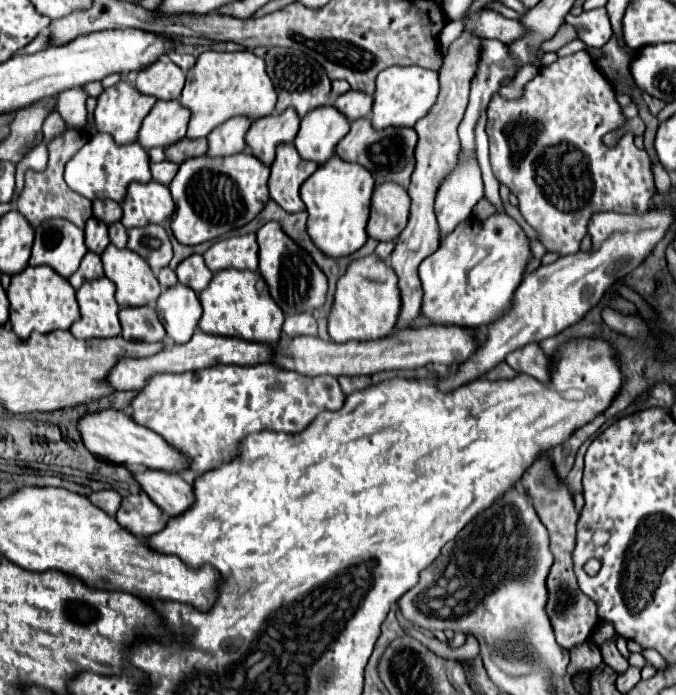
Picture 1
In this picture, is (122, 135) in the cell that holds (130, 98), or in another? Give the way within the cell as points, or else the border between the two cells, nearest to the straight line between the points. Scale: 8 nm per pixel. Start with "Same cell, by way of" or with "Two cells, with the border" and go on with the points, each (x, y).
Same cell, by way of (123, 134)

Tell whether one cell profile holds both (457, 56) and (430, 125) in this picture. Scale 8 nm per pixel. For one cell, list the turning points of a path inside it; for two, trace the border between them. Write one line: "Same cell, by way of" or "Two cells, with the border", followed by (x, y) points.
Same cell, by way of (453, 93)

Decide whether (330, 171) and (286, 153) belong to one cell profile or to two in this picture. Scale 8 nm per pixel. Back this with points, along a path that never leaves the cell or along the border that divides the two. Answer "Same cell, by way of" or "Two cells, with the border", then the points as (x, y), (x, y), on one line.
Two cells, with the border (306, 210), (305, 203), (300, 195), (300, 189), (307, 181), (307, 178), (312, 176), (320, 165)

